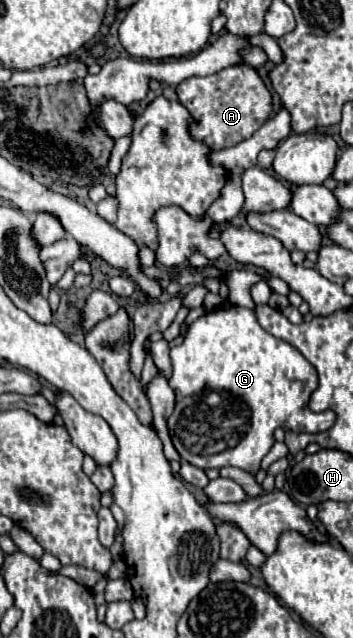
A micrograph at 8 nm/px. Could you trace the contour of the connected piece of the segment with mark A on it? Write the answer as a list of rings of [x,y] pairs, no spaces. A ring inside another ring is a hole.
[[[251,66],[225,68],[211,76],[187,78],[177,86],[179,102],[191,112],[197,124],[191,128],[193,138],[205,142],[211,150],[223,150],[247,140],[271,116],[273,100],[263,80]]]

